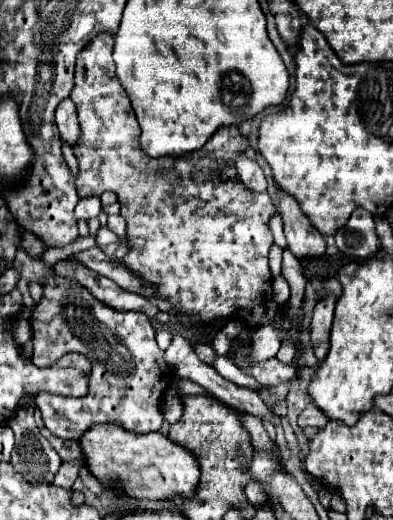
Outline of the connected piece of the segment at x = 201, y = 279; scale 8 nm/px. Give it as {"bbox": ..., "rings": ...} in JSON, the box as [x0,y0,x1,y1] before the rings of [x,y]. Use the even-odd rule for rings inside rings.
{"bbox":[70,32,292,338],"rings":[[[102,32],[100,36],[92,38],[90,44],[84,48],[84,52],[78,54],[76,58],[76,76],[74,76],[74,90],[70,92],[70,100],[76,104],[76,110],[78,110],[78,122],[80,122],[80,140],[72,146],[74,150],[74,156],[78,158],[78,176],[76,176],[76,188],[78,188],[78,196],[80,198],[88,198],[88,196],[100,196],[102,192],[110,190],[118,196],[118,202],[122,206],[122,216],[126,218],[128,222],[128,228],[126,228],[126,236],[128,236],[128,244],[132,246],[132,250],[124,256],[124,264],[128,264],[128,268],[136,268],[136,272],[144,272],[144,276],[148,276],[148,280],[152,280],[158,288],[160,288],[160,294],[168,300],[172,300],[186,316],[196,316],[196,320],[204,320],[204,324],[210,324],[210,322],[218,322],[220,318],[231,318],[238,316],[245,325],[252,329],[257,330],[258,326],[262,324],[268,324],[268,322],[276,322],[284,332],[282,332],[282,338],[284,334],[290,330],[292,326],[292,318],[286,314],[284,306],[278,306],[274,304],[274,300],[271,298],[273,294],[272,289],[272,276],[270,276],[270,268],[268,268],[268,250],[270,246],[274,244],[274,238],[268,230],[268,220],[270,216],[274,214],[274,204],[270,200],[268,194],[254,194],[254,192],[248,192],[238,180],[222,180],[220,174],[224,168],[234,168],[236,164],[236,158],[244,156],[244,152],[250,148],[250,140],[248,136],[240,134],[238,126],[222,126],[220,130],[216,130],[216,134],[204,144],[204,148],[196,150],[196,152],[188,152],[186,156],[166,156],[166,158],[150,158],[146,156],[146,152],[140,148],[140,126],[138,126],[138,120],[134,116],[134,110],[132,110],[132,104],[128,100],[128,96],[124,94],[124,90],[120,88],[120,80],[116,80],[116,72],[114,72],[114,64],[112,64],[112,46],[114,46],[114,36],[108,34],[108,32]],[[268,308],[274,308],[276,314],[268,314],[270,310]]]}

